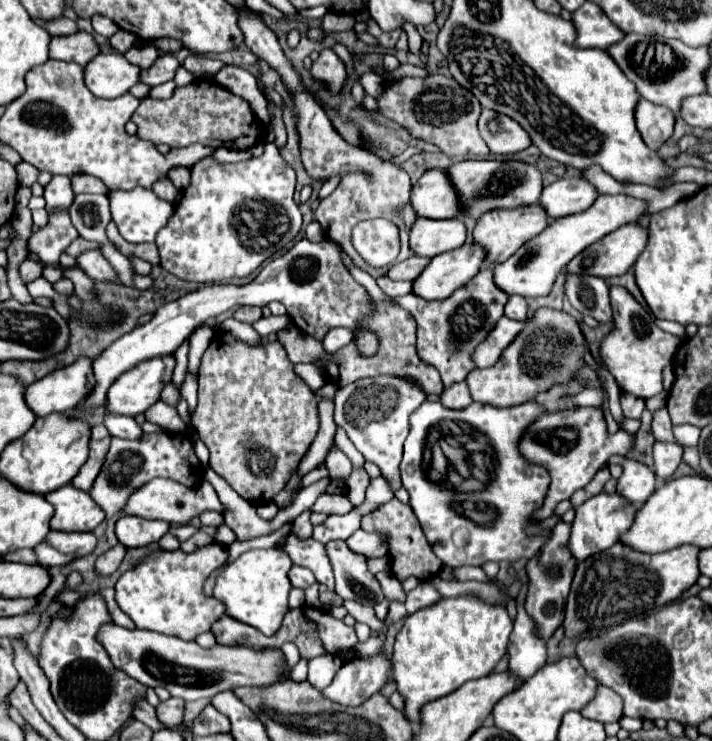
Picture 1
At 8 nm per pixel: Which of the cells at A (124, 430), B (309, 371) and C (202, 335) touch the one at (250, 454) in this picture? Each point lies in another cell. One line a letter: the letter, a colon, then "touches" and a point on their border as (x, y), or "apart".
A: apart
B: touches (302, 379)
C: touches (204, 351)

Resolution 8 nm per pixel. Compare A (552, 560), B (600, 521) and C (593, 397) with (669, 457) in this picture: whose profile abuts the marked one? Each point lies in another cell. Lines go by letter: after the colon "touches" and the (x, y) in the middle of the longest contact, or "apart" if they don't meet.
A: apart
B: apart
C: apart

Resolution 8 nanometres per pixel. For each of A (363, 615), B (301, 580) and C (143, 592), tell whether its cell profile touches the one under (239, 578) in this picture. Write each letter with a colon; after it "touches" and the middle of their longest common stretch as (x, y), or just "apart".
A: apart
B: touches (289, 576)
C: touches (220, 602)

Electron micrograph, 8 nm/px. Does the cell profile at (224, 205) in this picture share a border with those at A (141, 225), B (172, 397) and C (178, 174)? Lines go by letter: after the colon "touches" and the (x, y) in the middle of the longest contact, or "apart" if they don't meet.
A: touches (165, 224)
B: apart
C: touches (190, 180)

